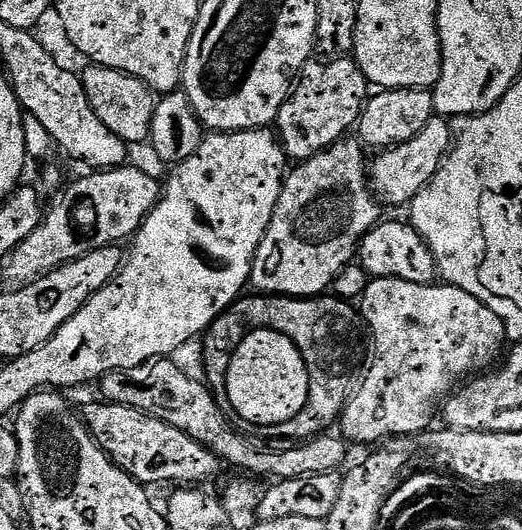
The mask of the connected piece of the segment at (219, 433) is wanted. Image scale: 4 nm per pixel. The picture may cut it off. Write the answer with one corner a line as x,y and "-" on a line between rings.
157,361
148,369
138,370
136,373
131,371
113,371
112,374
104,376
100,380
99,386
106,400
119,405
127,405
139,409
143,413
153,415
156,419
162,419
167,425
175,425
187,437
199,441
211,453
215,453
222,464
238,467
241,471
250,471
253,475
262,475
268,481
280,481
290,479
310,479
313,476
336,472
345,462
364,465
371,454
370,448
365,445
350,445
344,438
325,439
327,437
314,437
300,445
293,445
290,451
281,451
276,455
273,451
257,451
258,444
250,441
245,435
233,427
221,411
212,391
200,378
192,379
181,367
176,367
173,361

